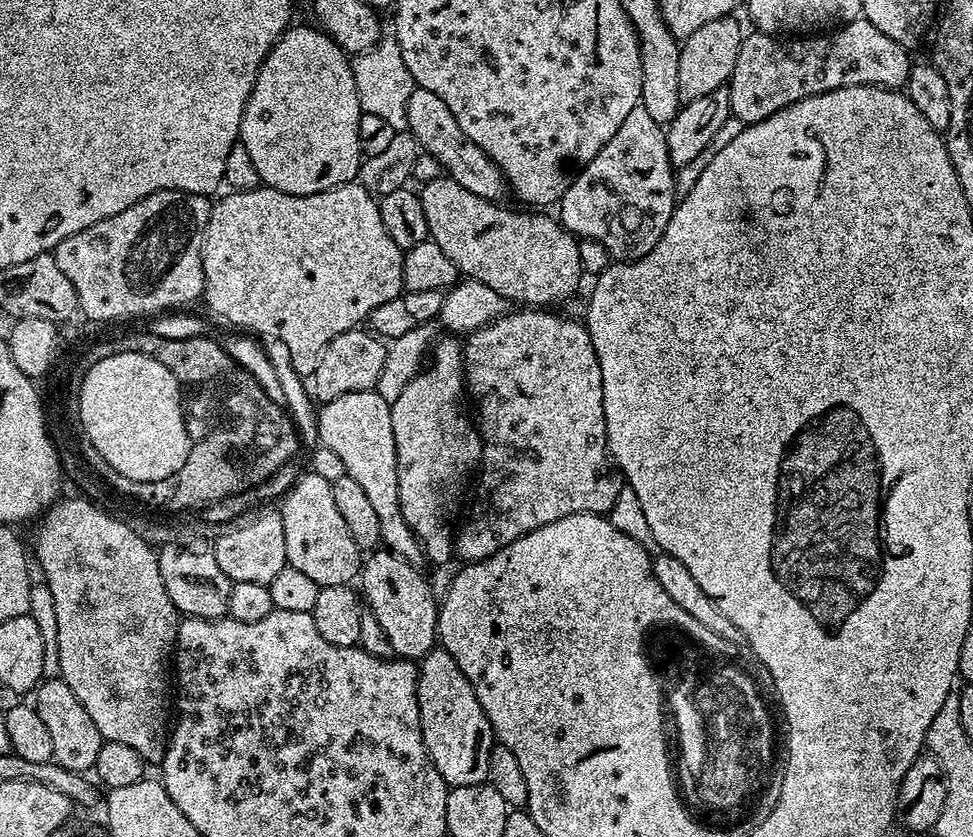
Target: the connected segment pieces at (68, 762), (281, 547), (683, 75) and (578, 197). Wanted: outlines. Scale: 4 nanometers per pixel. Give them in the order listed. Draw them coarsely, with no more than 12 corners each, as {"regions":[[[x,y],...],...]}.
{"regions":[[[65,680],[36,685],[52,763],[95,769],[106,742]],[[272,507],[216,537],[232,584],[268,584],[288,562]],[[735,15],[714,18],[682,41],[681,101],[727,85],[744,32]],[[643,106],[560,197],[558,219],[616,262],[650,254],[678,203]]]}

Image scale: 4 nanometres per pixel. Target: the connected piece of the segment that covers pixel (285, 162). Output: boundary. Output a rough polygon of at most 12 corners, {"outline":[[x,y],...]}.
{"outline":[[289,26],[240,123],[261,185],[360,175],[349,53]]}

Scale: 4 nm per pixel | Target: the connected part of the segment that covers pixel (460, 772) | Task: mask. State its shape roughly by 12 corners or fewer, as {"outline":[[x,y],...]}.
{"outline":[[445,648],[419,661],[424,745],[449,789],[485,783],[494,743]]}

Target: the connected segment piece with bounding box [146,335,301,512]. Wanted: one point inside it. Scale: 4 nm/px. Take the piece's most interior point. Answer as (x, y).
(237, 437)

